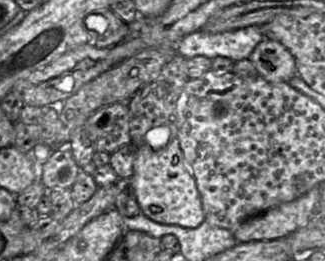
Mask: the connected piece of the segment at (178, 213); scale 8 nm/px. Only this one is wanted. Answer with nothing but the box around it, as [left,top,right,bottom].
[131,136,205,228]

